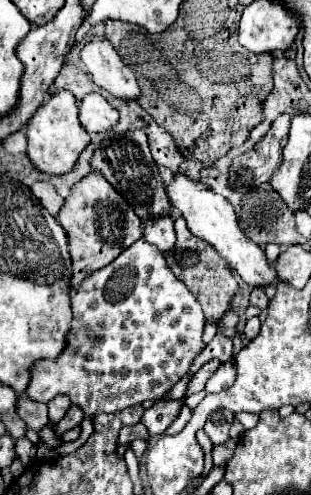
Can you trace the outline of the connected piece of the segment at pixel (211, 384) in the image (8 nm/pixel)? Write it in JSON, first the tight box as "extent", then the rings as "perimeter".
{"extent":[205,360,235,394],"perimeter":[[[233,360],[223,362],[223,364],[219,366],[219,370],[207,380],[205,392],[207,392],[207,394],[217,394],[217,392],[229,388],[229,386],[233,384],[233,380],[235,380],[235,364],[233,364]]]}

